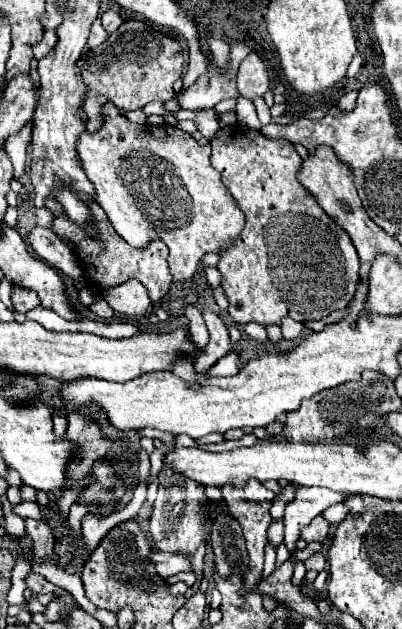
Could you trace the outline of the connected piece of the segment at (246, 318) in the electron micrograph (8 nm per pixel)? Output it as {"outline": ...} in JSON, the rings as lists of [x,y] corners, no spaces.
{"outline":[[[235,123],[231,127],[225,127],[221,129],[213,139],[211,139],[211,147],[213,147],[213,155],[211,155],[211,165],[219,171],[221,179],[223,179],[223,185],[227,187],[227,191],[231,193],[231,197],[235,199],[235,203],[239,205],[239,209],[245,213],[247,221],[245,221],[245,229],[241,231],[239,239],[227,249],[221,253],[221,259],[219,259],[219,265],[217,269],[221,271],[223,275],[223,291],[231,303],[229,307],[229,315],[235,323],[239,325],[247,325],[251,321],[267,327],[267,325],[281,325],[281,319],[283,317],[291,317],[295,321],[313,321],[313,319],[323,319],[325,315],[329,315],[331,311],[337,311],[337,309],[343,309],[351,303],[353,295],[355,295],[355,289],[357,289],[357,283],[359,283],[359,257],[357,257],[357,251],[349,239],[349,235],[319,207],[319,203],[315,201],[315,197],[311,195],[311,191],[307,187],[303,187],[299,181],[297,181],[297,173],[301,169],[301,163],[303,159],[299,157],[299,153],[295,151],[295,147],[289,143],[289,141],[283,141],[283,139],[277,139],[277,141],[271,141],[267,137],[263,137],[259,131],[251,131],[247,129],[245,125],[241,123]]]}

